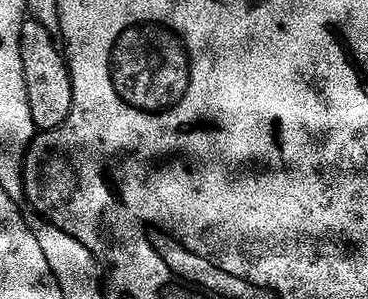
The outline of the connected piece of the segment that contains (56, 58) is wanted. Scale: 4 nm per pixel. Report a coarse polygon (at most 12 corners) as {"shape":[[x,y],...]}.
{"shape":[[21,24],[21,73],[34,129],[57,128],[73,105],[54,33]]}

